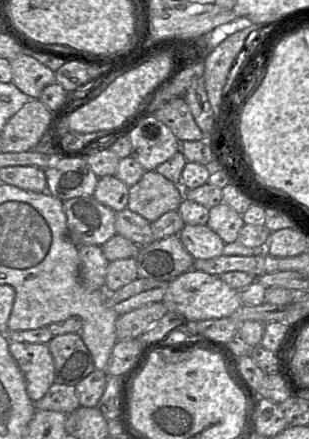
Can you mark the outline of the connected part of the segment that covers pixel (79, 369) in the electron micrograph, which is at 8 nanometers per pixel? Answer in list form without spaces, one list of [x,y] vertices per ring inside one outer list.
[[[78,332],[53,336],[48,348],[54,360],[55,383],[75,386],[95,370],[92,354]]]

